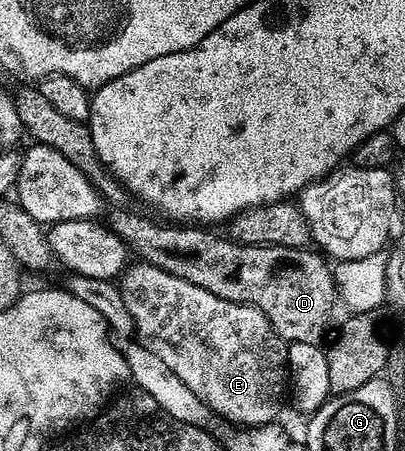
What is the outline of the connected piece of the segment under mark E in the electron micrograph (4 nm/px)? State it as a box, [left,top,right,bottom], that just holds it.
[118,260,289,428]

